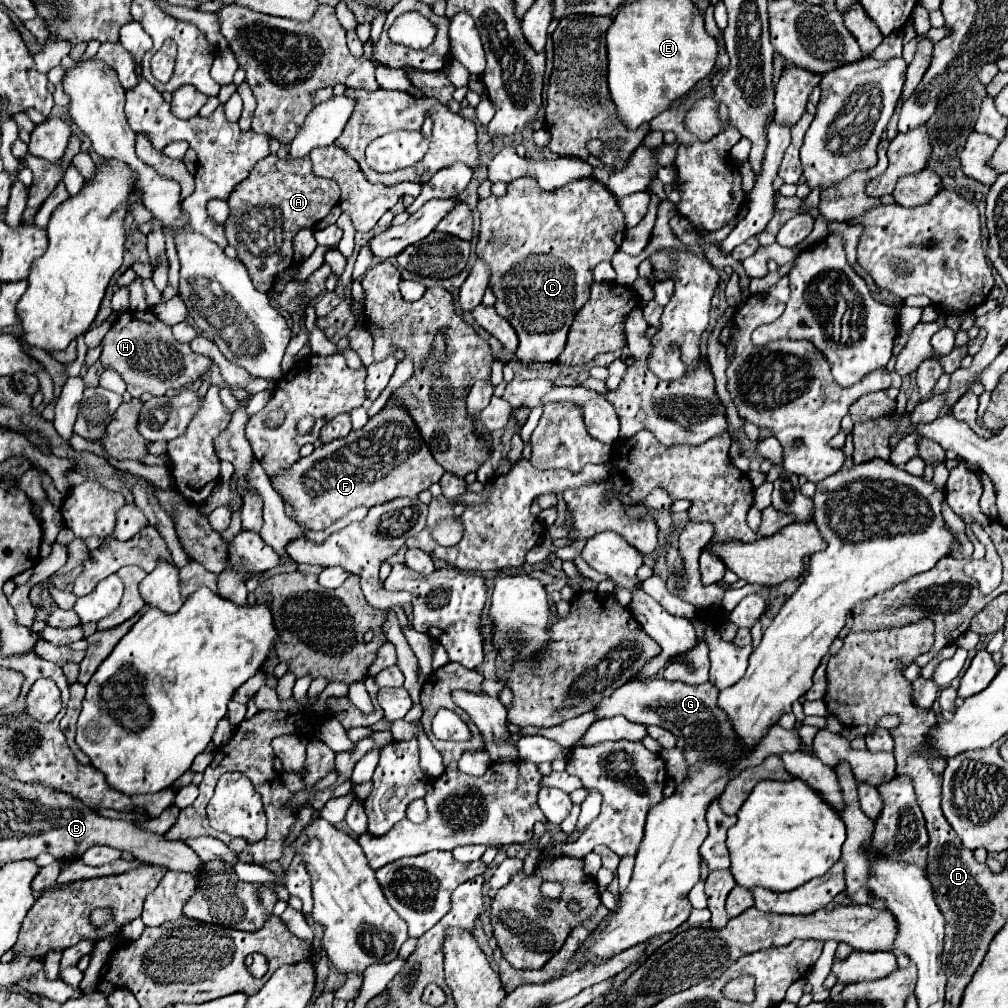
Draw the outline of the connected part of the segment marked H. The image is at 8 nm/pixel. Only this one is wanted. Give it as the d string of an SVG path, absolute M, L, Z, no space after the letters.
M125 310L113 328L103 338L101 352L103 366L115 368L127 384L127 392L133 398L151 392L153 396L163 396L169 388L179 390L181 386L191 384L195 378L203 376L209 370L211 360L207 356L195 354L189 344L181 344L173 338L171 328L163 324L151 310L133 312Z

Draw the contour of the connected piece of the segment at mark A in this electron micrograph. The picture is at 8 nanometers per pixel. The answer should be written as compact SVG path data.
M263 158L255 164L251 174L229 194L227 204L231 216L225 220L225 236L237 250L245 264L253 286L259 292L271 292L277 274L293 262L293 238L305 228L315 228L335 204L339 204L341 190L335 180L311 176L307 160L293 158Z

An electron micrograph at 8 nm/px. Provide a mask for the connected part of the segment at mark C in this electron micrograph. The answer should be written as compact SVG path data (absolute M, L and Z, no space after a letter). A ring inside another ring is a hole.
M581 178L575 180L571 184L567 184L567 188L559 188L559 192L543 192L533 180L513 180L507 186L507 194L505 196L489 196L485 200L479 200L479 214L481 214L481 228L479 228L479 244L477 244L477 256L489 266L491 270L491 278L489 278L489 288L495 294L495 310L499 312L499 316L507 318L511 322L511 326L515 328L517 336L519 336L519 348L515 352L515 356L521 362L551 362L557 360L559 354L565 348L565 340L567 340L567 332L571 328L571 322L575 320L575 314L583 308L583 304L589 300L589 288L593 282L593 268L599 262L609 262L613 258L613 254L619 250L623 238L625 238L625 222L623 222L623 212L617 206L617 198L595 178Z

